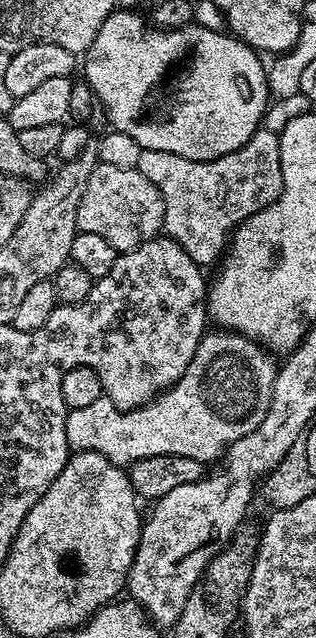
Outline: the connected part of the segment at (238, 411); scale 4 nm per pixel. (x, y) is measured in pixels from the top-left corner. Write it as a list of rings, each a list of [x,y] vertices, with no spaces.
[[[229,329],[211,330],[203,335],[192,361],[188,361],[188,369],[184,369],[181,377],[165,391],[155,394],[144,406],[123,411],[103,397],[81,409],[67,410],[67,445],[71,452],[95,451],[119,465],[165,455],[192,457],[204,465],[209,464],[209,459],[217,460],[227,447],[252,433],[252,429],[264,421],[264,413],[268,413],[268,405],[272,401],[275,374],[275,356],[261,343],[253,343],[248,337]]]

